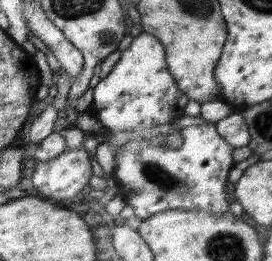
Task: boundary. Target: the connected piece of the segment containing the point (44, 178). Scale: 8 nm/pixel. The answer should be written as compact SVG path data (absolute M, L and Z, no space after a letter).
M83 145L77 148L66 146L55 159L36 161L33 168L33 187L41 195L59 201L81 196L83 187L91 183L91 175L99 172L95 155L91 155Z

